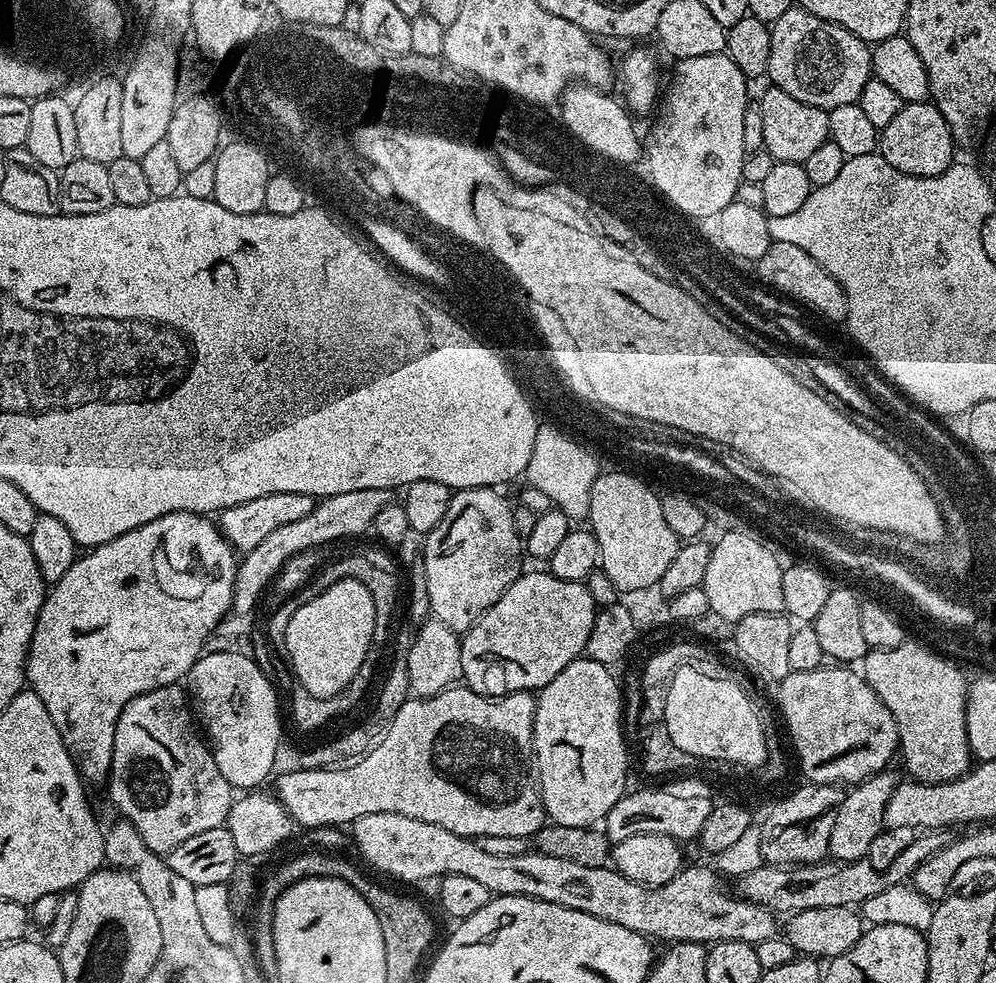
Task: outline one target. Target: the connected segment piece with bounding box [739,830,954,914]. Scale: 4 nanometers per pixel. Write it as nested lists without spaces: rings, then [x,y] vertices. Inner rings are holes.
[[[924,830],[916,836],[885,868],[875,868],[871,859],[840,861],[825,858],[819,864],[769,864],[761,863],[761,868],[752,868],[744,876],[739,891],[744,899],[763,904],[778,914],[801,912],[814,906],[861,906],[874,894],[881,894],[887,887],[903,884],[913,876],[934,854],[938,854],[954,836],[948,830]]]

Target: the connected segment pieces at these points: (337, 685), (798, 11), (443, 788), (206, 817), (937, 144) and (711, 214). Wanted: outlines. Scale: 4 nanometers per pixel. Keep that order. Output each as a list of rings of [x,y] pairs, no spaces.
[[[354,579],[340,580],[322,590],[313,601],[295,611],[289,625],[285,627],[283,651],[288,654],[288,660],[292,663],[292,672],[296,675],[295,683],[308,690],[314,698],[330,698],[346,686],[353,686],[352,679],[358,671],[362,671],[362,662],[370,650],[374,626],[375,602],[362,582]]]
[[[799,6],[786,10],[770,27],[770,66],[766,76],[775,87],[786,90],[798,102],[825,110],[859,101],[862,86],[873,79],[872,48],[865,40]]]
[[[453,686],[442,690],[433,696],[421,696],[409,698],[404,701],[396,712],[391,724],[381,735],[379,741],[372,745],[363,756],[355,762],[349,762],[335,768],[296,768],[292,772],[284,772],[280,777],[277,775],[276,789],[274,795],[283,804],[289,816],[297,825],[305,824],[308,828],[324,828],[327,824],[351,825],[352,821],[359,816],[378,812],[397,812],[406,814],[412,818],[426,822],[434,822],[446,830],[450,830],[459,836],[469,838],[483,838],[485,836],[528,836],[535,837],[536,833],[546,823],[546,811],[544,799],[540,793],[540,785],[534,775],[534,749],[532,746],[532,735],[534,734],[534,714],[536,713],[536,696],[532,695],[529,700],[507,700],[505,696],[483,696],[467,686]]]
[[[179,683],[167,684],[161,688],[150,690],[146,694],[142,694],[138,698],[134,698],[122,710],[122,714],[118,718],[118,726],[114,730],[114,754],[112,755],[112,774],[107,781],[106,789],[112,795],[112,804],[120,811],[119,815],[123,819],[128,820],[134,826],[134,830],[138,830],[138,834],[142,834],[142,842],[146,842],[146,846],[150,846],[150,850],[161,854],[167,854],[174,850],[180,842],[191,838],[194,834],[199,834],[202,830],[211,830],[214,827],[223,825],[228,819],[228,812],[232,809],[232,801],[234,799],[234,789],[232,785],[226,782],[226,778],[222,778],[222,770],[218,770],[216,765],[216,757],[209,745],[196,733],[196,728],[192,725],[192,716],[188,713],[188,704],[190,708],[190,700],[180,689]]]
[[[905,102],[902,110],[890,123],[878,132],[878,151],[894,170],[902,170],[902,174],[914,174],[918,178],[930,178],[942,174],[954,163],[952,156],[958,148],[957,141],[952,139],[952,131],[942,118],[942,114],[931,102],[910,104]]]
[[[706,54],[702,58],[686,58],[685,60],[675,61],[676,69],[672,72],[672,81],[667,81],[666,91],[662,96],[662,107],[659,109],[660,117],[652,124],[652,133],[646,136],[646,162],[648,160],[648,176],[652,179],[652,184],[657,188],[659,195],[667,200],[669,204],[676,208],[681,214],[687,217],[699,218],[715,218],[715,216],[725,208],[728,203],[737,199],[739,188],[742,188],[740,175],[742,174],[742,166],[744,165],[745,151],[742,146],[742,118],[746,114],[750,103],[748,97],[749,77],[742,74],[742,70],[738,70],[738,66],[734,66],[734,62],[726,54]]]

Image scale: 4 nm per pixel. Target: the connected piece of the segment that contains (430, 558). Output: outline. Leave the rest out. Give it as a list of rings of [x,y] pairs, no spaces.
[[[462,488],[452,493],[452,501],[442,514],[442,522],[434,526],[424,537],[424,557],[422,563],[426,574],[426,594],[428,611],[438,621],[458,634],[468,628],[502,598],[502,594],[522,575],[520,554],[522,556],[522,538],[514,526],[513,505],[508,505],[499,496],[496,488]]]

